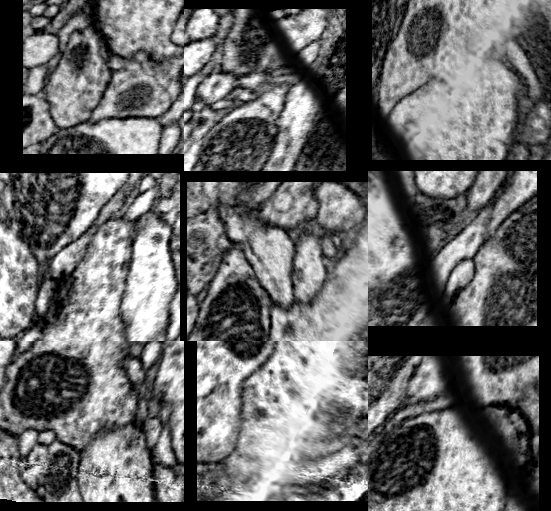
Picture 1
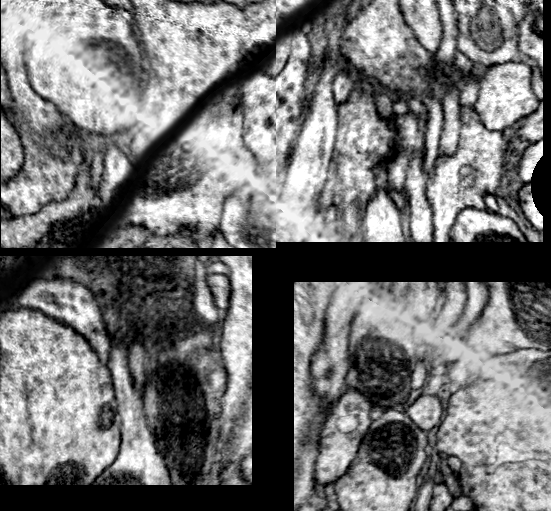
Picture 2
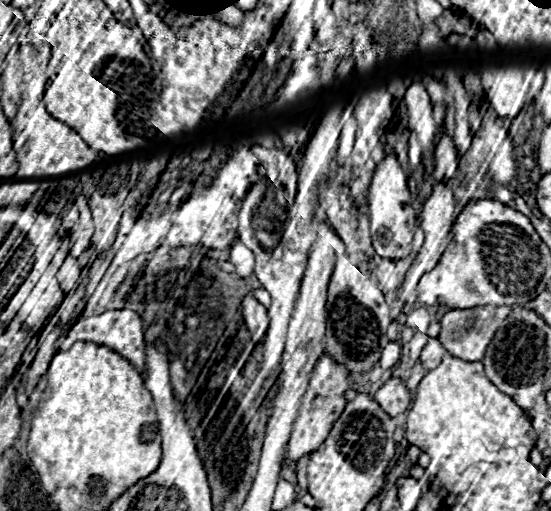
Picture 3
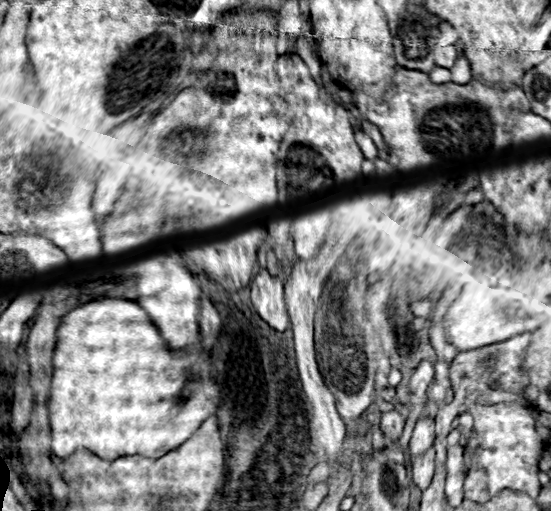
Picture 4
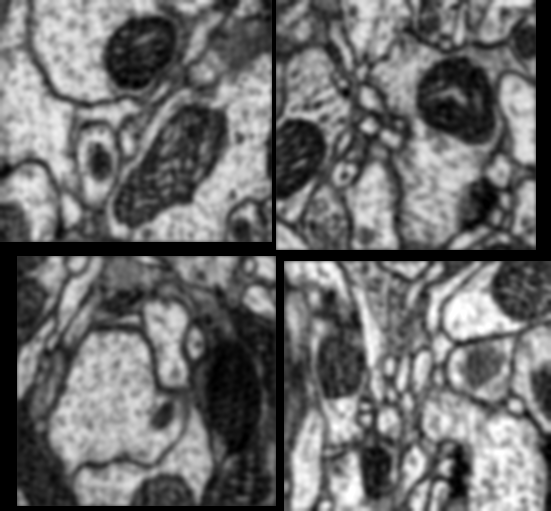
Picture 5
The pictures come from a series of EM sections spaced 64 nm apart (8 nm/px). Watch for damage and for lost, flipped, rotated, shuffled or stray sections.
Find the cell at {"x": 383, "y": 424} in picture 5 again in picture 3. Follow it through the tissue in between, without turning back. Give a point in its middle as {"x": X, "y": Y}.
{"x": 394, "y": 398}

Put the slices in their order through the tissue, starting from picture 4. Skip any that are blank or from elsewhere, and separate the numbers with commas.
4, 1, 5, 3, 2

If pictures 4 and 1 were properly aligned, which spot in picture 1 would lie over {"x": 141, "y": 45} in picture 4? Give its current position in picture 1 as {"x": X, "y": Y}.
{"x": 401, "y": 487}

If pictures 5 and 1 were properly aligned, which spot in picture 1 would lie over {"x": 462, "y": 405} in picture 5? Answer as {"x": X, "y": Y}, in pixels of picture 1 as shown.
{"x": 170, "y": 71}

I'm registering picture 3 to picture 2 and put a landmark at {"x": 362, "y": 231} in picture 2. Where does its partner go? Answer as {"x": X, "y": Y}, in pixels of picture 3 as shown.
{"x": 372, "y": 205}

